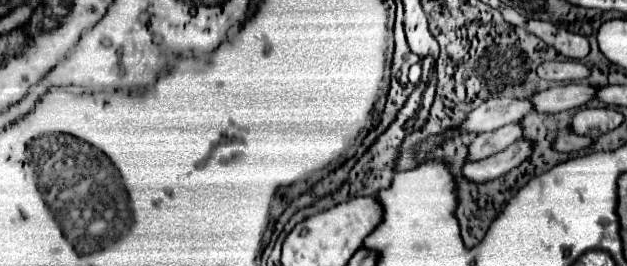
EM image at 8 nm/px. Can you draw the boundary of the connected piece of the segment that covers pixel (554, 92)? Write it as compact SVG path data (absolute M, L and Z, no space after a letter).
M573 83L565 87L551 87L545 91L539 91L529 97L533 111L537 113L561 113L567 109L575 109L579 105L585 105L587 101L593 99L595 87L583 85L583 83Z

